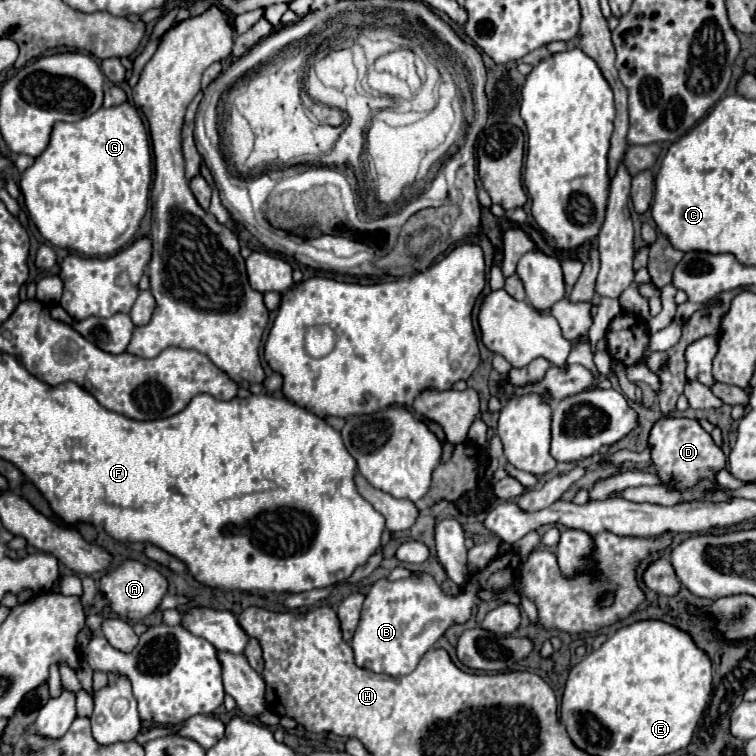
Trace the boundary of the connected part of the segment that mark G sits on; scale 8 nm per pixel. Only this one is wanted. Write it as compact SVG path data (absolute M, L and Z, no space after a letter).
M128 102L112 108L100 108L80 122L56 122L48 148L36 158L20 180L30 218L40 234L58 248L76 250L86 258L112 256L132 242L148 210L152 184L152 156L148 132L140 112Z

